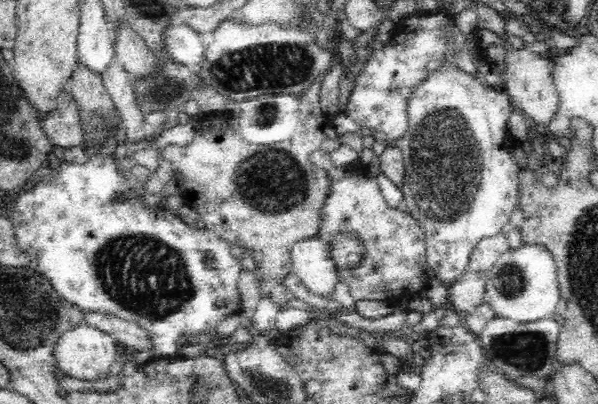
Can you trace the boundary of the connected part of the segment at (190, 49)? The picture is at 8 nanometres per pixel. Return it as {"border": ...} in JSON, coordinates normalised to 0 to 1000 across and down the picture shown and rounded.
{"border":[[[298,59],[278,69],[278,121],[288,141],[319,171],[329,173],[344,149],[348,89],[338,89],[331,77]]]}

